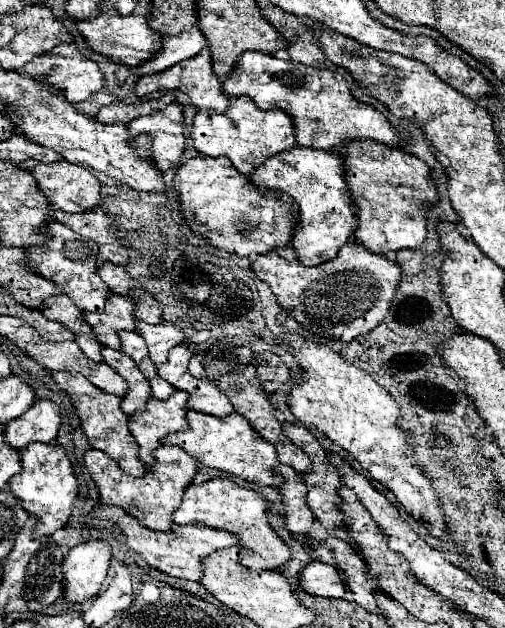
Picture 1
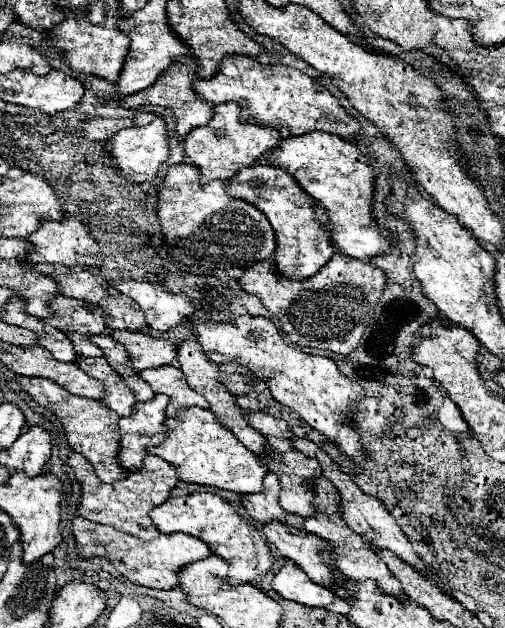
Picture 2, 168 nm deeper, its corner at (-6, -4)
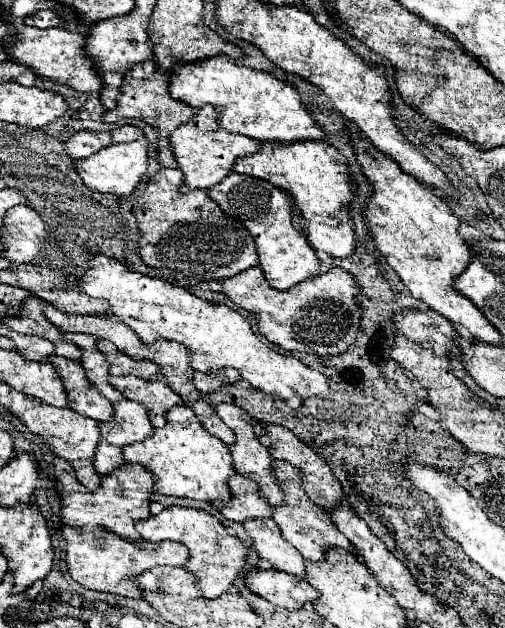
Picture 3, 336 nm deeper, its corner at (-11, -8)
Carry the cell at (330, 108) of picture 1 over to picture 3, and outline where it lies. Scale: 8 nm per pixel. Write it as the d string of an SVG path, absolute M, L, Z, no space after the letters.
M215 56L193 64L175 64L169 76L169 92L175 100L201 108L211 104L217 110L217 122L223 130L255 138L259 142L297 142L321 140L323 130L313 122L313 114L301 104L299 92L275 76L237 66L227 56Z

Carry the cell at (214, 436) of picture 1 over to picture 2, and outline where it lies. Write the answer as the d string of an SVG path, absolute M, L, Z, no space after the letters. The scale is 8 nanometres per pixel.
M198 406L182 408L176 418L166 420L166 426L170 428L170 440L166 440L166 444L148 448L148 454L156 454L174 464L182 482L216 486L242 494L264 490L262 480L268 470L262 456L250 452L210 410L202 410Z

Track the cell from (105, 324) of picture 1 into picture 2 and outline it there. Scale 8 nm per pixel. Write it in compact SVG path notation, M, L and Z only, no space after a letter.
M66 296L50 300L50 306L56 314L46 318L46 322L60 328L66 336L70 336L70 340L74 340L74 350L78 350L78 356L102 356L102 348L90 340L94 334L112 332L106 320L108 314L102 308Z

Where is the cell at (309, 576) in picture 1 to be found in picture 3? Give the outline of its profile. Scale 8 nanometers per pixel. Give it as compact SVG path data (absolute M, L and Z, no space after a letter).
M251 570L245 576L245 586L269 600L275 606L283 606L287 610L297 610L297 608L309 608L311 600L315 600L315 592L311 584L305 580L291 576L287 572L279 570Z

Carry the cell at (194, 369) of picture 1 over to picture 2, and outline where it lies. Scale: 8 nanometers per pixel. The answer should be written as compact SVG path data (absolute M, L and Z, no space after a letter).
M186 340L178 344L178 362L182 372L186 374L186 380L190 382L190 388L194 388L196 392L200 392L208 402L210 402L210 410L224 422L228 424L228 428L234 432L234 436L238 436L238 440L242 440L242 444L246 444L246 448L250 448L252 452L260 454L262 452L270 452L266 448L266 436L262 436L258 430L254 430L246 418L244 418L244 410L238 406L236 396L218 380L220 376L220 364L214 364L212 360L208 360L208 356L202 352L202 346L196 340Z

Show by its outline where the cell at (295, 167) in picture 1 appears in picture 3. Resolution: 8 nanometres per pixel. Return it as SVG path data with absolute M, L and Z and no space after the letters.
M235 172L225 176L213 188L207 188L207 194L211 200L219 204L219 208L227 216L239 220L247 228L247 232L253 236L257 246L257 256L259 256L259 268L263 270L271 288L283 292L319 274L321 260L317 258L315 250L307 244L305 234L297 230L291 222L293 218L291 196L287 196L285 192L279 192L277 188L273 188L273 184L267 184L265 180L235 174Z

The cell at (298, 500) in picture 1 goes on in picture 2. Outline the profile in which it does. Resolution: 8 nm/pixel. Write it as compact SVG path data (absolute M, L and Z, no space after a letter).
M268 472L264 476L264 490L258 492L258 494L242 496L242 504L248 508L248 514L254 520L258 520L260 524L270 524L272 520L286 522L290 512L286 512L278 502L280 490L282 490L282 486L280 486L278 476Z

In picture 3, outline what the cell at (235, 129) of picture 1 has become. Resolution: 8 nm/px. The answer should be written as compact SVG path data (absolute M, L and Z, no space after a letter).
M203 106L193 116L193 120L189 120L187 124L181 124L169 136L169 144L171 144L171 152L177 160L177 168L185 174L185 182L183 182L181 190L185 190L185 186L189 190L195 190L195 188L205 190L213 184L219 184L219 180L223 180L227 174L231 174L231 164L237 158L259 150L259 140L231 134L231 132L219 128L215 116L217 116L217 112L213 108Z

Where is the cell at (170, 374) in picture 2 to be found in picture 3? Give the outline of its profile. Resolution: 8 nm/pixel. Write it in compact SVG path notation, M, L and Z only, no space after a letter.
M133 375L111 376L109 384L123 394L125 400L135 400L139 404L145 404L149 412L149 420L155 428L163 428L163 416L173 408L175 404L183 404L167 384L157 380L145 380Z

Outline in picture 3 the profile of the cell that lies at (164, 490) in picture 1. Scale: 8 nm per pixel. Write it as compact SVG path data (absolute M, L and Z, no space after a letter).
M63 458L53 460L55 470L55 490L61 498L61 524L65 526L103 526L105 530L121 536L121 538L141 538L135 530L137 520L147 520L149 514L149 498L153 494L153 480L147 476L145 468L139 468L135 464L123 464L111 474L101 476L101 484L95 492L85 490L71 472L71 466L65 464Z

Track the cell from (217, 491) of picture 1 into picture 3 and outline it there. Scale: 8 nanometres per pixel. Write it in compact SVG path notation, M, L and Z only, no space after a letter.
M169 506L157 516L149 516L147 520L137 524L137 532L147 542L161 542L161 540L173 540L181 542L189 550L189 560L183 564L183 568L197 578L197 586L201 588L203 598L217 598L227 588L233 586L233 578L237 574L245 572L245 546L227 534L225 526L211 514L195 508L181 508L181 506Z

